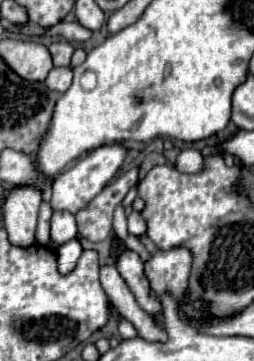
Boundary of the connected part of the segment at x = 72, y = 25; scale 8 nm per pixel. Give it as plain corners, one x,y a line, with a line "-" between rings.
60,20
56,26
50,26
46,30
46,36
62,36
64,40
86,42
92,36
92,30
80,26
78,22
64,22
64,20

